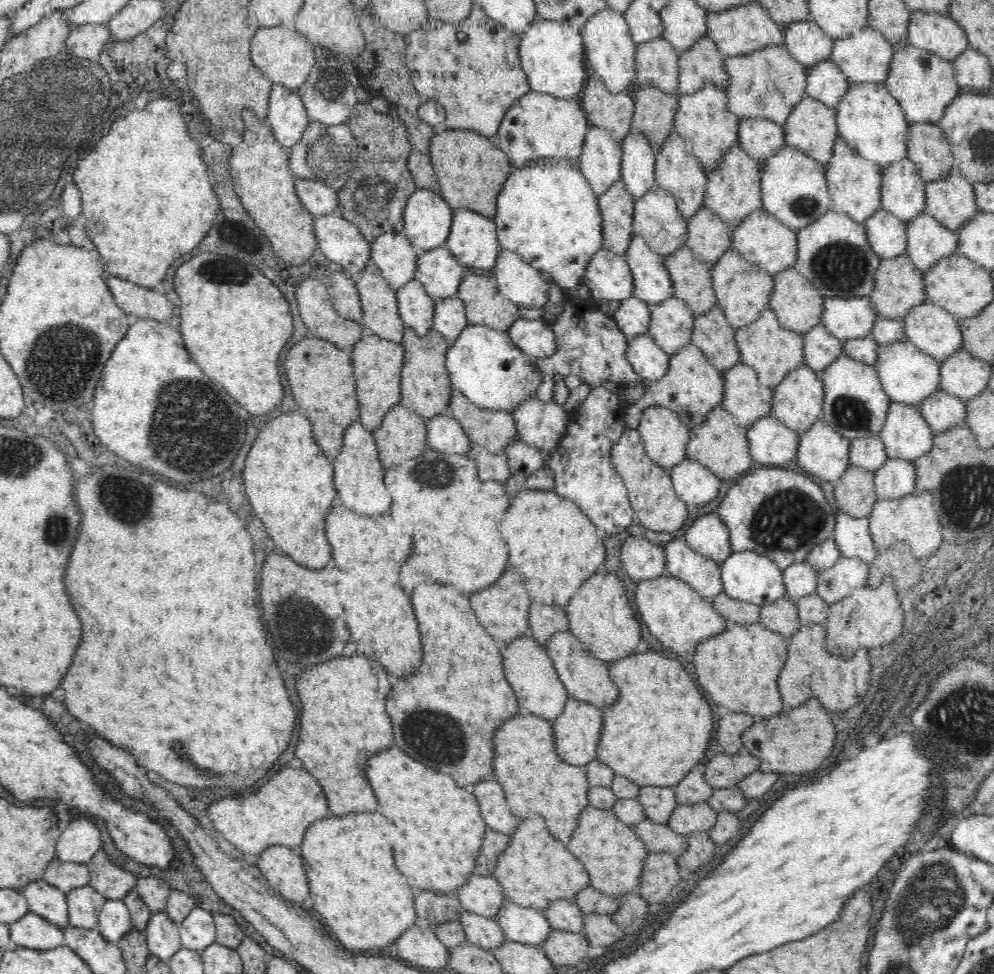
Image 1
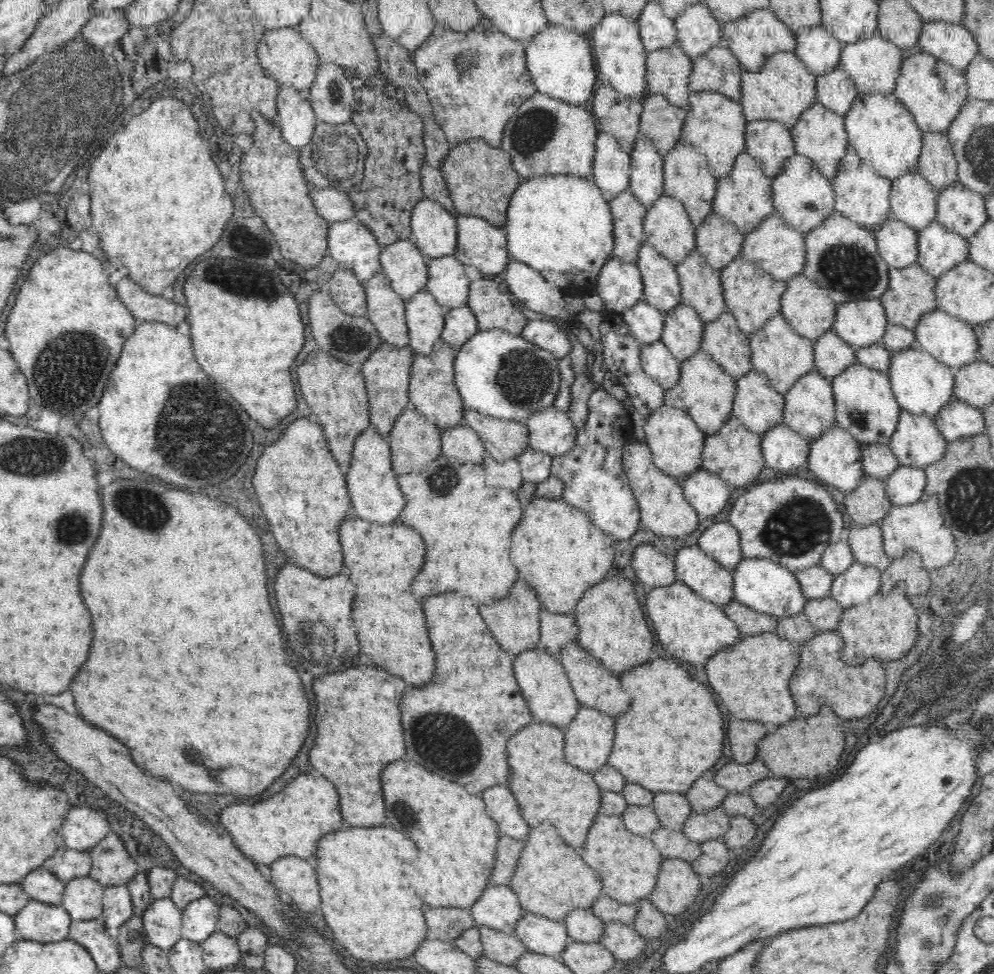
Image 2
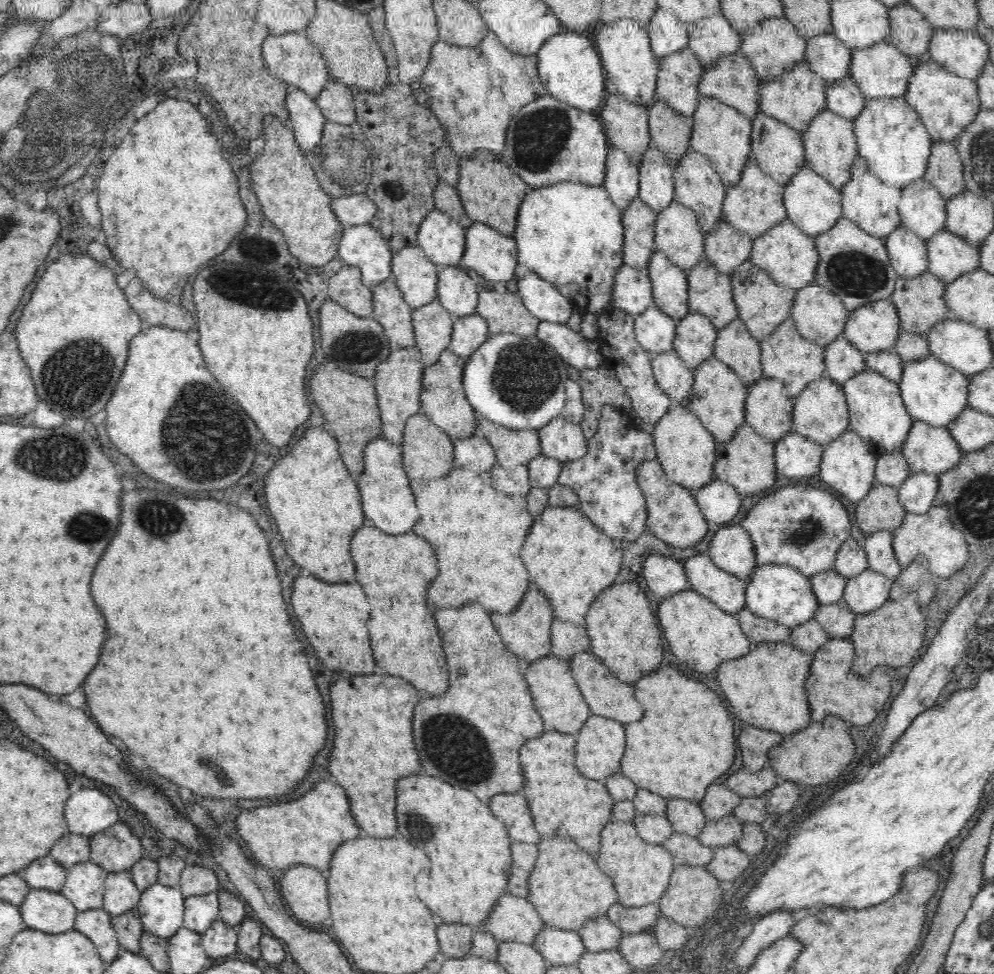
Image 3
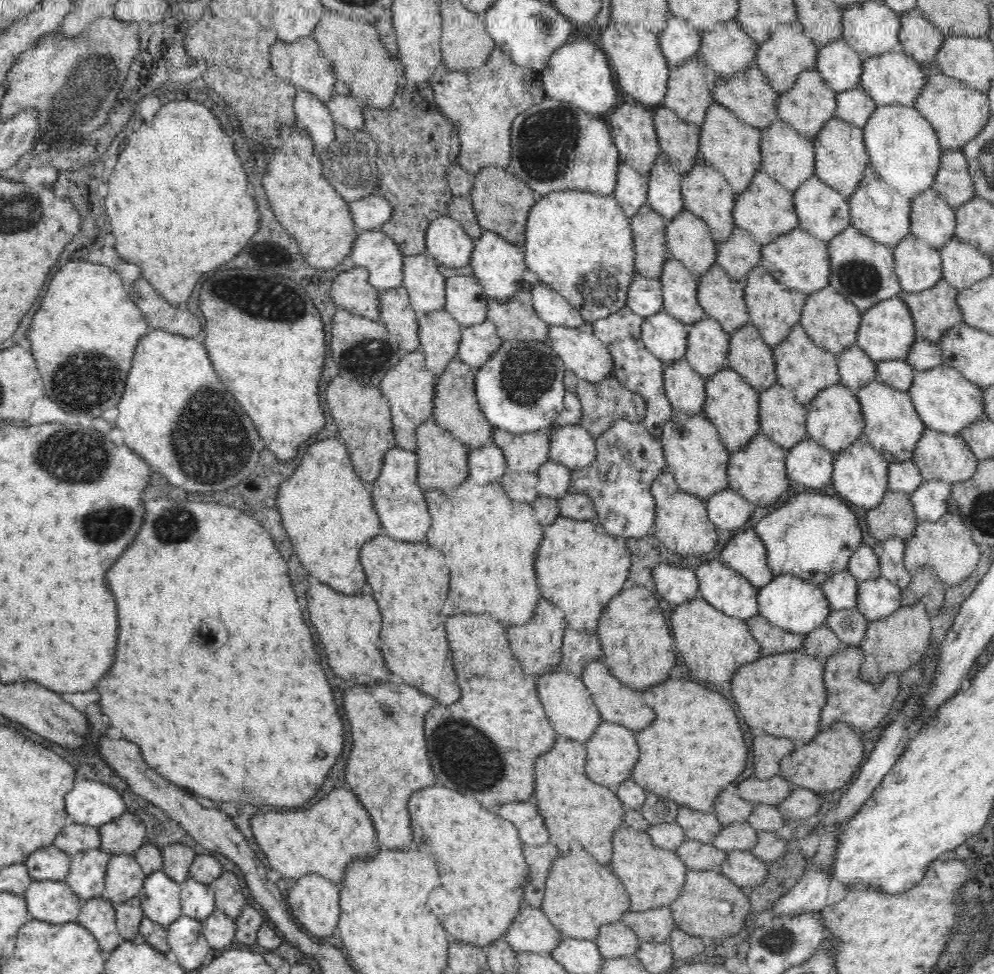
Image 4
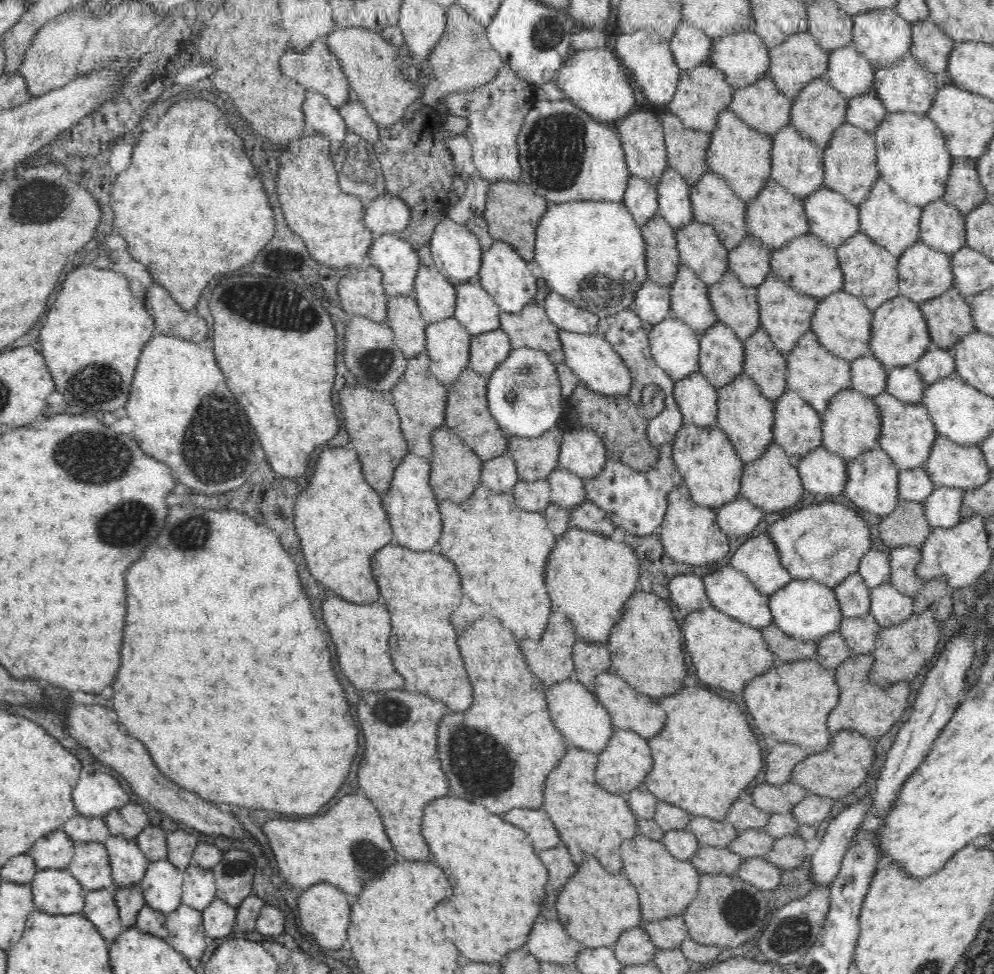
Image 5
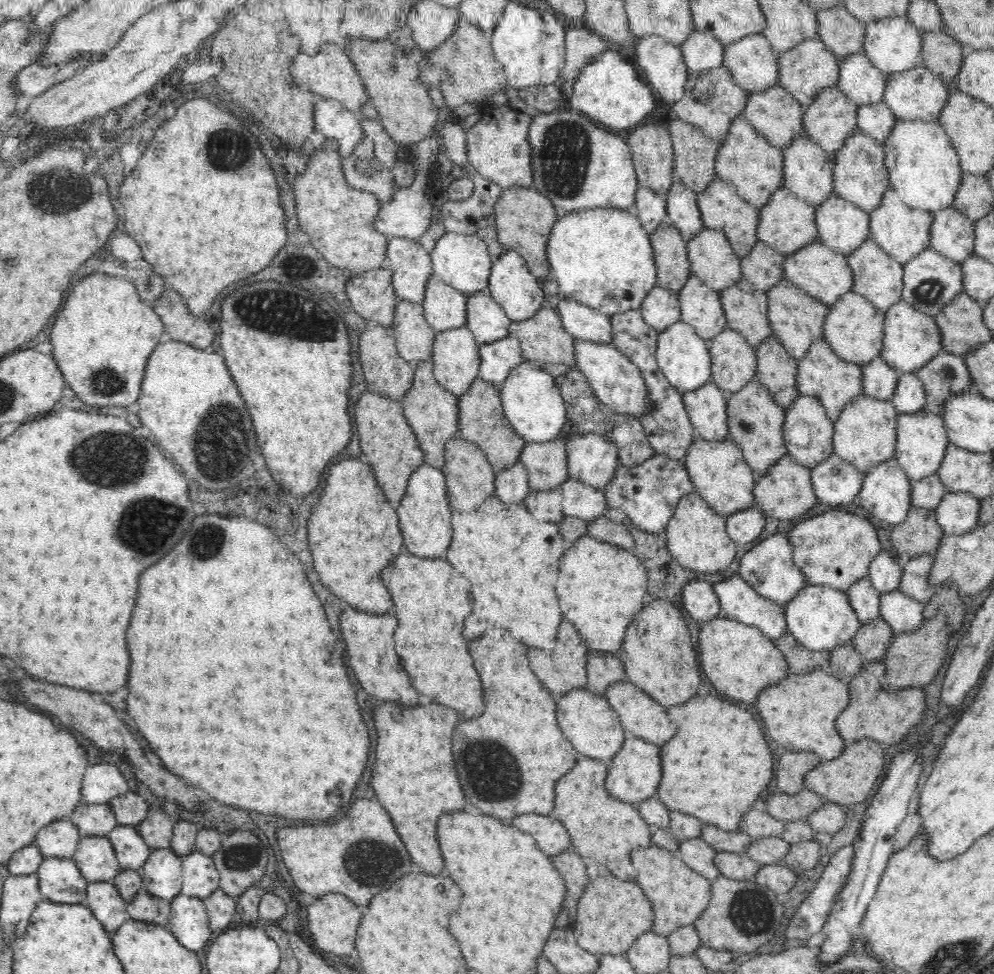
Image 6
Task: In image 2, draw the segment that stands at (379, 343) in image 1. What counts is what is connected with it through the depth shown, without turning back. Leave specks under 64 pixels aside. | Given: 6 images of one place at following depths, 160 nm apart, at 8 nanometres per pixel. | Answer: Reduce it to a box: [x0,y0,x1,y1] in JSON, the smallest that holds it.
[360,342,414,437]

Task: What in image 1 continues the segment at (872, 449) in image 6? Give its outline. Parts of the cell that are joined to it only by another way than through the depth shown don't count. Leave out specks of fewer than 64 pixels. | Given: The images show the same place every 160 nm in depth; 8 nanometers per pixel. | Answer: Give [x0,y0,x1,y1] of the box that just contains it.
[770,365,823,431]

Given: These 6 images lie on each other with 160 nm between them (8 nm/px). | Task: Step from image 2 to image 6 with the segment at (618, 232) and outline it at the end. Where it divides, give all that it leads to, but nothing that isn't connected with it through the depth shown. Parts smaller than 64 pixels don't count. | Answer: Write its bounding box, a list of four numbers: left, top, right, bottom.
[649,221,691,292]

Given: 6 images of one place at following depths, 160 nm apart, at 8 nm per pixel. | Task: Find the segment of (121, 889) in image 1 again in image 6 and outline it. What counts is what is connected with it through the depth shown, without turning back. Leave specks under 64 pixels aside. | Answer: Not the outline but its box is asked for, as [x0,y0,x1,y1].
[108,789,149,826]

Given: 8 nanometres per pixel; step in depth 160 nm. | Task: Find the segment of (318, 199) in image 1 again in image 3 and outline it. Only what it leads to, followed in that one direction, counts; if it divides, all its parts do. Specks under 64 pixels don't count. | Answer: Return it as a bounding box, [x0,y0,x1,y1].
[331,193,376,226]

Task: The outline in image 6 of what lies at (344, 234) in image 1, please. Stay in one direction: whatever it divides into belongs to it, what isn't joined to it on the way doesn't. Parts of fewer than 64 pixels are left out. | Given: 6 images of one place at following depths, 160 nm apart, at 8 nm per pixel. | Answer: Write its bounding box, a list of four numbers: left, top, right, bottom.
[385,238,433,304]

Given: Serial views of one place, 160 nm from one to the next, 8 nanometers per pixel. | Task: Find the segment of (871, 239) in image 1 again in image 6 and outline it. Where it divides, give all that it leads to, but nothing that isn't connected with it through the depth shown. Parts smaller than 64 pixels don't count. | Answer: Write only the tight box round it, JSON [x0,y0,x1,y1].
[902,249,964,316]

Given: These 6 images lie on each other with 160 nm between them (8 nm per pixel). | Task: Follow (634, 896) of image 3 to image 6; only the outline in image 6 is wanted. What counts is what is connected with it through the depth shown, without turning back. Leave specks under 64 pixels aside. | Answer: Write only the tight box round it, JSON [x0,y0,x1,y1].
[631,844,711,938]

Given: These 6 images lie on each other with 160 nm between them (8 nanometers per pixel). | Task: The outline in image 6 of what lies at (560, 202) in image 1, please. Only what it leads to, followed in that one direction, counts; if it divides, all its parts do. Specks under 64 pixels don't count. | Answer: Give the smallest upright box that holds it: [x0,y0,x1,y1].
[547,207,657,315]

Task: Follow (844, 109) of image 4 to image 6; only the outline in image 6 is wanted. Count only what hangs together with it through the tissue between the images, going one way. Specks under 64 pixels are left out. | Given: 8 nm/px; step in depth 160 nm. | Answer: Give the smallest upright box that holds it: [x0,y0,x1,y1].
[857,102,896,143]

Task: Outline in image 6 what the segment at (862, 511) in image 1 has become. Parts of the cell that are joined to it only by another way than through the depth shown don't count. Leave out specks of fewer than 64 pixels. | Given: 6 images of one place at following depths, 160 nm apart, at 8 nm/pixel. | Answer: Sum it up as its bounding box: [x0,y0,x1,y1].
[890,508,944,557]

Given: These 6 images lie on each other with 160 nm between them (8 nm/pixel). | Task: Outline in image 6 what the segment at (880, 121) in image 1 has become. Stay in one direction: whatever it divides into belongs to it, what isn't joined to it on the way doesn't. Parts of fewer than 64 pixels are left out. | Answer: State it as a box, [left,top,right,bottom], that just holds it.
[884,119,964,214]

